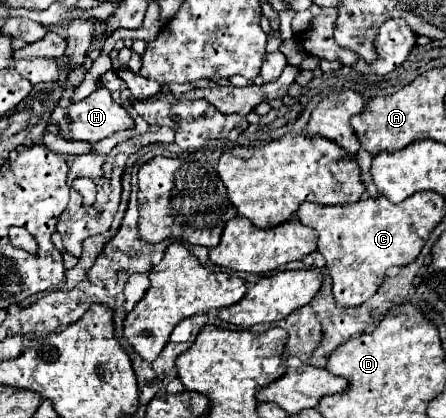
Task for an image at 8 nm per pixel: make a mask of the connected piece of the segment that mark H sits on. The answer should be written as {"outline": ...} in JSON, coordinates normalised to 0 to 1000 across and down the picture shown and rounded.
{"outline":[[[222,208],[211,215],[206,225],[188,234],[184,244],[161,244],[152,258],[126,258],[117,268],[117,282],[112,282],[112,297],[108,297],[108,316],[117,321],[130,321],[148,335],[188,335],[197,344],[211,344],[211,340],[224,340],[251,321],[265,321],[265,316],[278,316],[278,311],[296,311],[300,306],[300,287],[296,278],[251,239],[247,230],[247,215]]]}

